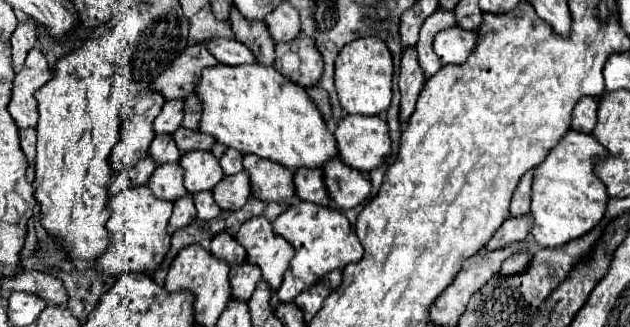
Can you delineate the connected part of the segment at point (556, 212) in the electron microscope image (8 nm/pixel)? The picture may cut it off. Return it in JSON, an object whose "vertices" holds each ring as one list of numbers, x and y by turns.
{"vertices":[[586,96,576,104,572,112,572,130,566,132,566,136,558,142,558,146,550,150,546,160,534,172,530,206,534,216,534,228,530,234,542,248,556,248,574,238,580,238,592,228,596,228,604,218,610,196,606,192,606,186,602,186,602,180,598,182,594,166,608,154,604,146,598,144,596,138,590,138,590,132,594,130,596,124,598,102,600,98]]}

